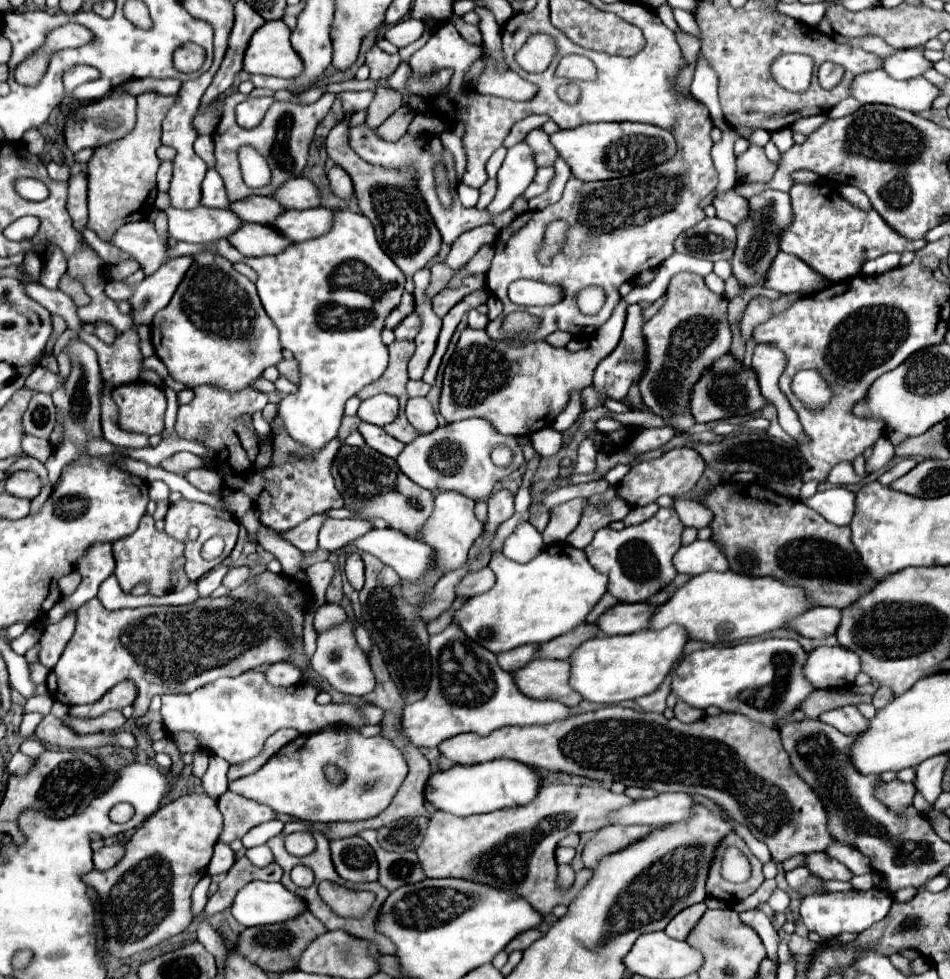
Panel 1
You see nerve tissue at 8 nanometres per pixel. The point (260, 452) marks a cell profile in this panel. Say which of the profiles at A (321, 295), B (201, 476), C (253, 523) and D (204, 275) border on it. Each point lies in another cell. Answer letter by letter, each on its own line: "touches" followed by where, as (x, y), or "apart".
A: touches (300, 441)
B: touches (220, 476)
C: touches (258, 514)
D: touches (221, 389)

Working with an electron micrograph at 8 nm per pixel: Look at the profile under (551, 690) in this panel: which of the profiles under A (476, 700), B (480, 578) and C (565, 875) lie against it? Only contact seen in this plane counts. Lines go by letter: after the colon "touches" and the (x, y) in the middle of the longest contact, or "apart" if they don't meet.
A: touches (538, 699)
B: apart
C: apart

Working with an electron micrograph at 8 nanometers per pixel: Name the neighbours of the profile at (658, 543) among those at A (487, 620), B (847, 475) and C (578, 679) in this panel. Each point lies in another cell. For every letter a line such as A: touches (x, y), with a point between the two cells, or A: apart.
A: touches (597, 569)
B: apart
C: apart

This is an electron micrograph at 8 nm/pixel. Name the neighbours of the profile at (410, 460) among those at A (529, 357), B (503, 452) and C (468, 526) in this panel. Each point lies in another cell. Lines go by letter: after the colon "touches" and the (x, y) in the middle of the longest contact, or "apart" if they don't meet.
A: touches (490, 423)
B: touches (510, 449)
C: touches (460, 493)

